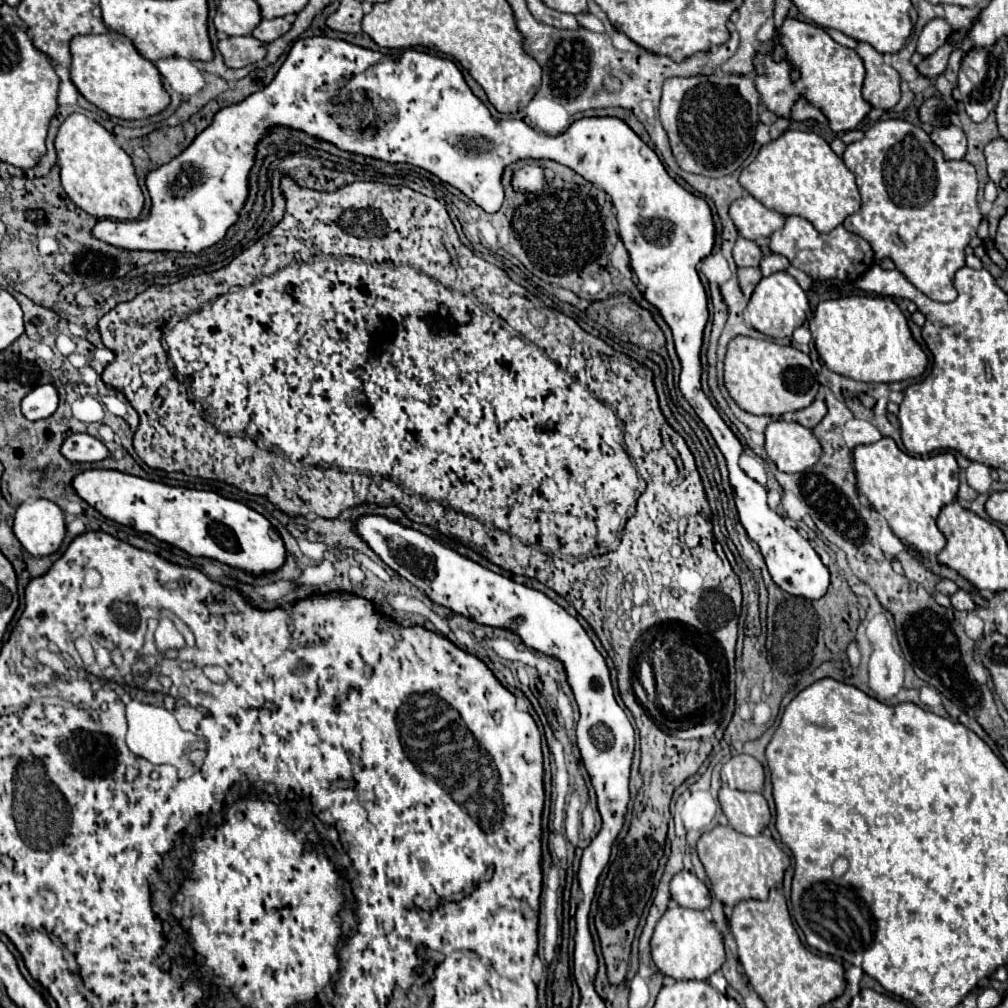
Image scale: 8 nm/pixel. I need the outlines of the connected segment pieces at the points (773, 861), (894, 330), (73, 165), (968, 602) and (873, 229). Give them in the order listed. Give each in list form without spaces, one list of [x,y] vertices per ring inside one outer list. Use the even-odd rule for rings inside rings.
[[[716,826],[702,834],[698,840],[698,856],[712,882],[714,896],[726,906],[736,906],[740,900],[748,898],[766,900],[768,890],[782,882],[782,876],[790,866],[788,854],[778,848],[770,834],[744,836],[730,826]]]
[[[888,296],[824,300],[809,320],[814,346],[826,368],[858,382],[900,382],[924,374],[928,358],[908,330],[906,316]]]
[[[70,114],[54,140],[60,166],[60,182],[66,196],[84,212],[96,218],[136,220],[144,206],[130,156],[114,142],[114,136],[96,120],[84,114]]]
[[[958,590],[956,594],[952,594],[950,600],[952,600],[952,606],[954,606],[956,610],[966,610],[966,612],[970,612],[970,610],[976,608],[974,600],[972,600],[964,590]]]
[[[878,120],[872,128],[866,130],[860,142],[846,146],[842,156],[846,168],[856,176],[856,184],[862,196],[862,206],[856,214],[844,220],[844,228],[856,236],[862,236],[874,250],[874,262],[890,258],[920,292],[936,302],[956,300],[956,288],[952,284],[958,268],[964,266],[964,248],[976,236],[978,224],[982,220],[980,208],[976,204],[978,180],[976,170],[966,160],[944,160],[940,148],[936,148],[924,132],[924,128],[914,126],[906,120]]]

